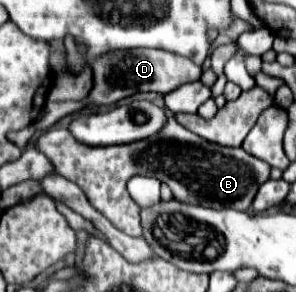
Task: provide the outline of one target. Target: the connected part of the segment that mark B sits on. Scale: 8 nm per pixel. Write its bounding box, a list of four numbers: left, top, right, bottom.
[35,111,271,237]

